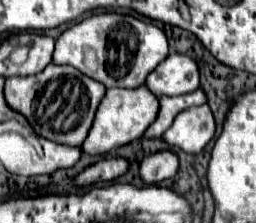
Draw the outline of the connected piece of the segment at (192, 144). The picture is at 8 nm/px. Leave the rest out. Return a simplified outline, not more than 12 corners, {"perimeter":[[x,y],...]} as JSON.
{"perimeter":[[208,104],[186,108],[162,136],[198,154],[216,134]]}

